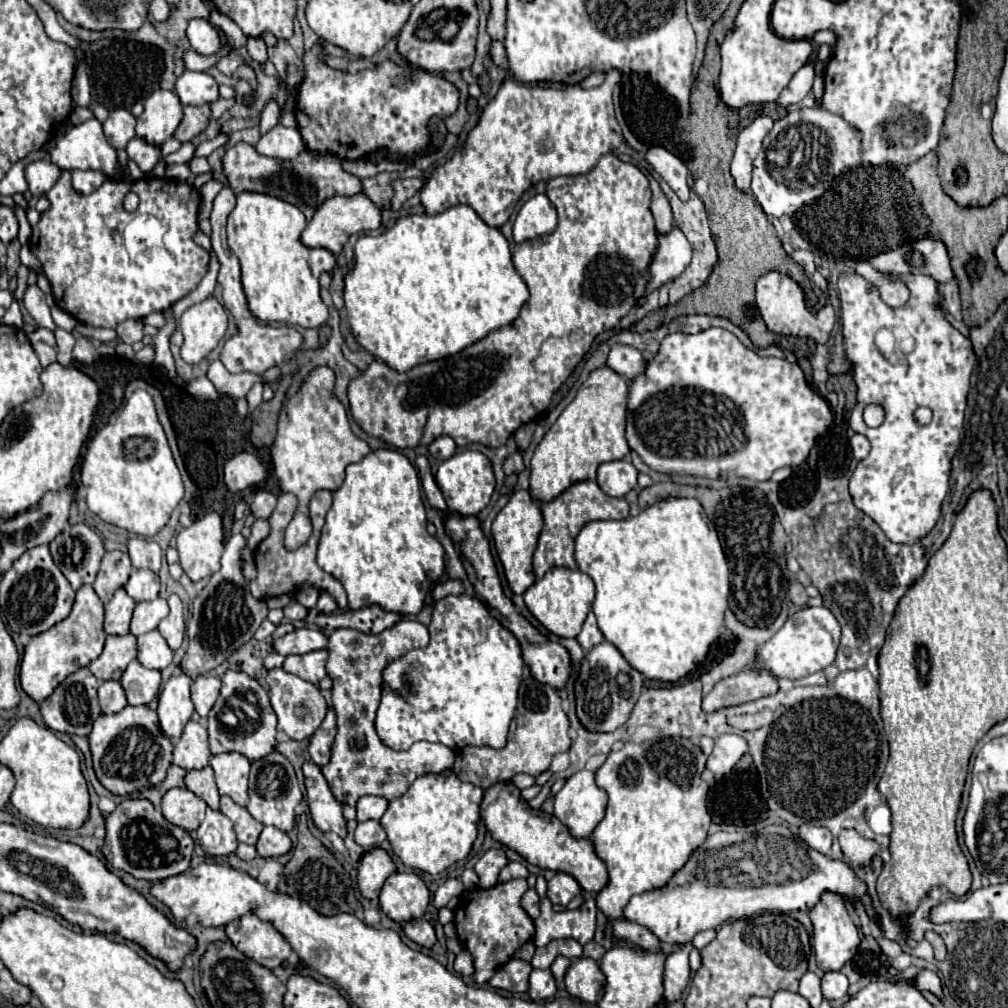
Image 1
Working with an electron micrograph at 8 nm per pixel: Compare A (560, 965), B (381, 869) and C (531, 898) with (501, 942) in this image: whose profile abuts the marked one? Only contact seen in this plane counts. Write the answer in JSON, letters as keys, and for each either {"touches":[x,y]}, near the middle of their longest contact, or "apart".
{"A":"apart","B":"apart","C":{"touches":[523,907]}}

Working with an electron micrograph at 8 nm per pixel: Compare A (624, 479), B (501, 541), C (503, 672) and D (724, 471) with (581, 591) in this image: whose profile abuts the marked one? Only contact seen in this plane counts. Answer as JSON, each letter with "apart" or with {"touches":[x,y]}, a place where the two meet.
{"A":"apart","B":{"touches":[529,586]},"C":"apart","D":"apart"}

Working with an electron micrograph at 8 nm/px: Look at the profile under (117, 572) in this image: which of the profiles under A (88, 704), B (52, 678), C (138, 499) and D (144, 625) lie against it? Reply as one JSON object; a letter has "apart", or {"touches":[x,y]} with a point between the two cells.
{"A":"apart","B":{"touches":[97,594]},"C":"apart","D":"apart"}

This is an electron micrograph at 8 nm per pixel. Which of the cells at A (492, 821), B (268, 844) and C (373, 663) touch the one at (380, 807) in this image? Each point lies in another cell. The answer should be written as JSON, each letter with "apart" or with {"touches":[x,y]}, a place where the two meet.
{"A":"apart","B":"apart","C":{"touches":[372,794]}}

